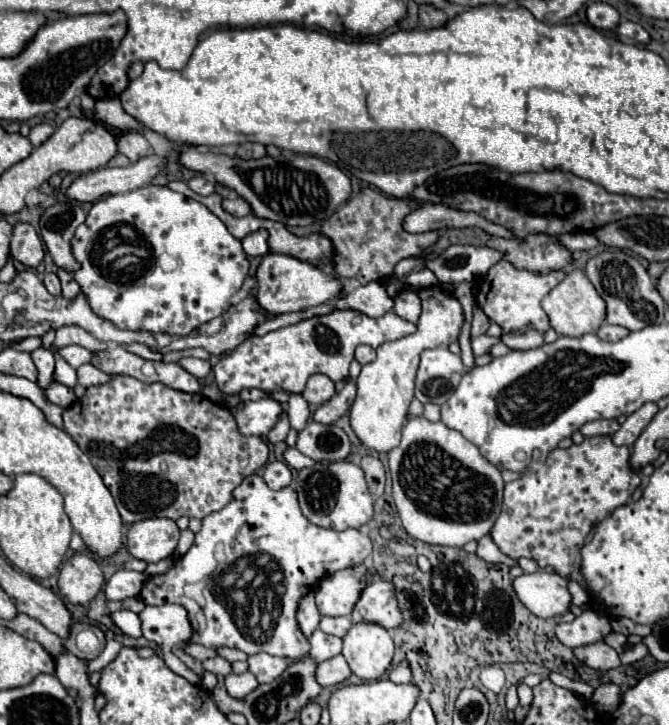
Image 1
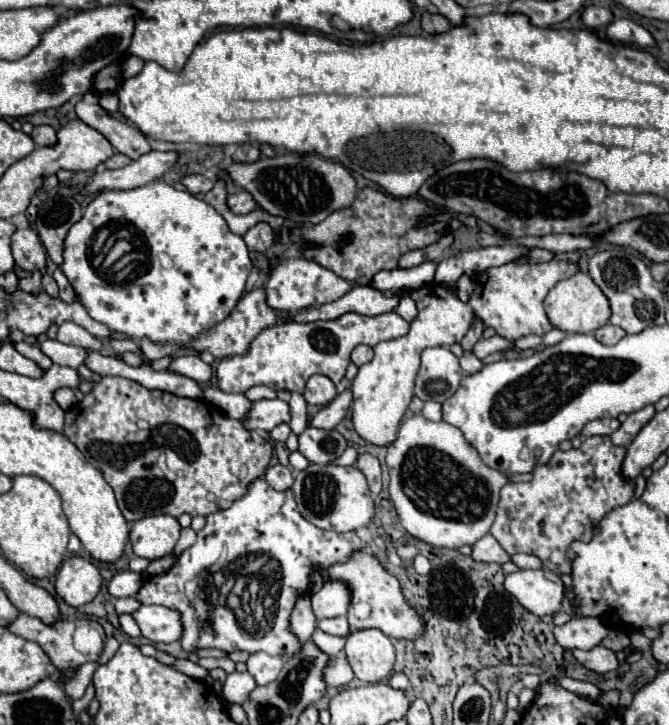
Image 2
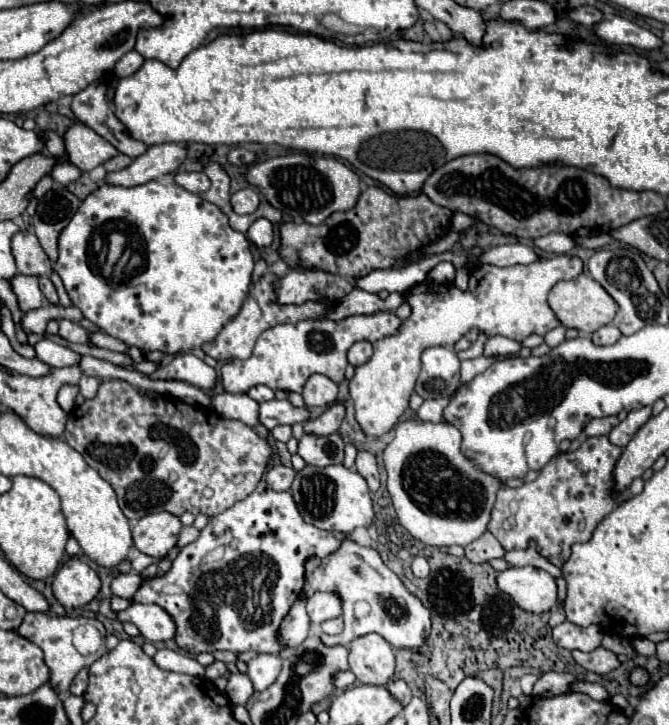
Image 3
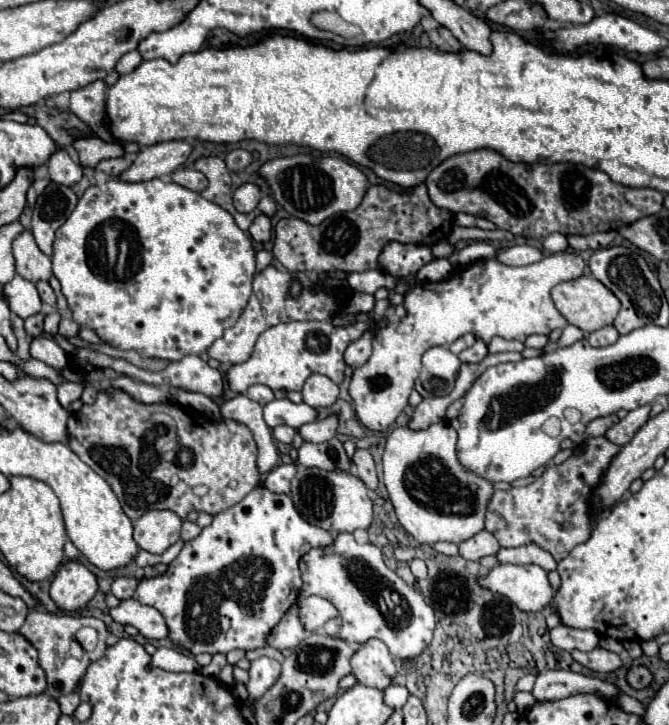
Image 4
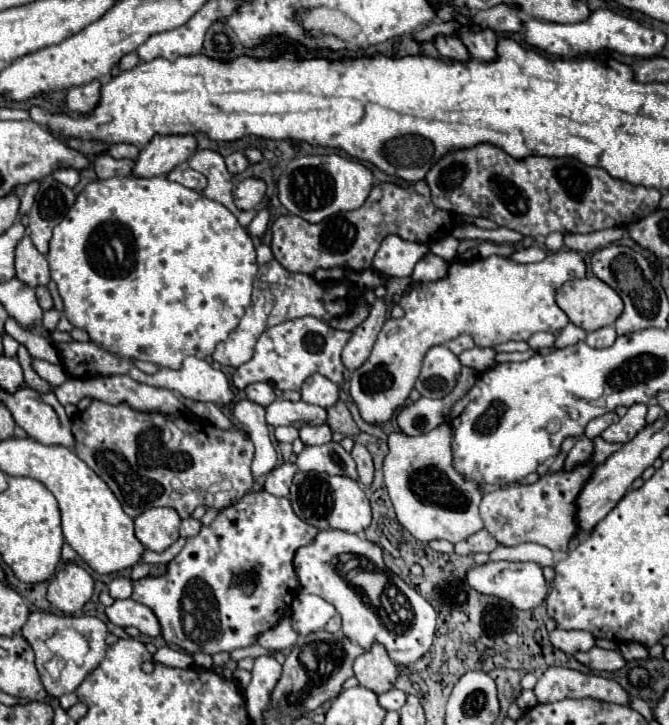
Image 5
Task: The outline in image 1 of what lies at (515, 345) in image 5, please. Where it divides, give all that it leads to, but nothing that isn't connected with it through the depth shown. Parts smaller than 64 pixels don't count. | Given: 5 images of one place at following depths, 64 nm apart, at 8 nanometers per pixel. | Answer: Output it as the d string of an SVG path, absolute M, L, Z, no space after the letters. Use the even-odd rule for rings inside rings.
M480 336L476 340L472 340L472 350L474 350L474 356L484 356L490 352L490 348L494 344L498 344L500 338L490 338L490 336Z

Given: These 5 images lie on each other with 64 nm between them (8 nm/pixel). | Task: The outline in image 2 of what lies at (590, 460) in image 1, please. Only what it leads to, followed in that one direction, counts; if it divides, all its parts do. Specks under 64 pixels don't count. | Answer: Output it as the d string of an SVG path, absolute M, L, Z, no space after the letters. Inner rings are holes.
M608 436L586 438L578 450L554 452L548 464L540 464L534 470L534 478L530 482L506 484L500 490L496 520L490 528L490 534L500 542L500 546L508 554L534 552L544 562L544 568L558 574L570 574L570 562L574 558L574 554L570 552L570 542L580 540L586 526L596 526L610 510L628 504L634 496L634 482L624 480L620 474L624 456L626 448L614 446Z

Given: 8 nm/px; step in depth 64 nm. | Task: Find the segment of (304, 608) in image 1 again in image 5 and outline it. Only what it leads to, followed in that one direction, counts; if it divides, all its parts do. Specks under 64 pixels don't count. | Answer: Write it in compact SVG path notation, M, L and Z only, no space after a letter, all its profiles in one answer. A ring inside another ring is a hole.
M290 614L286 618L282 618L274 628L270 628L268 632L258 636L258 644L270 650L286 650L290 646L294 646L298 640L298 634L294 632L292 624L290 624Z

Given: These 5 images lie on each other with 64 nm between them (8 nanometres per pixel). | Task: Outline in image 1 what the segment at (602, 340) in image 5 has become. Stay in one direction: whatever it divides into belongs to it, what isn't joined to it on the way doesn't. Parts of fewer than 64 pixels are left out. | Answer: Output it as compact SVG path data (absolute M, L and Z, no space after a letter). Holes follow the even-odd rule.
M602 324L600 330L598 330L598 336L606 342L618 342L622 340L630 330L628 328L622 328L622 326L612 326L612 324Z

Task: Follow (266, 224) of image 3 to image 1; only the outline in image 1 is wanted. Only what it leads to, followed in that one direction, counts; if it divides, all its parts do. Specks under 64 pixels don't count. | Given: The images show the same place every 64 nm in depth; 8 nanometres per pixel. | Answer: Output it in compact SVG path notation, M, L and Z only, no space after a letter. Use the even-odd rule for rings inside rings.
M264 228L248 234L246 238L242 238L244 244L244 252L248 256L264 256L268 254L268 232Z

